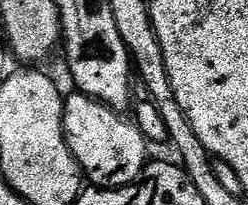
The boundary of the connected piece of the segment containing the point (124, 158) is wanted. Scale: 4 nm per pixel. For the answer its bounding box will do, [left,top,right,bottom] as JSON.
[64,94,149,189]

